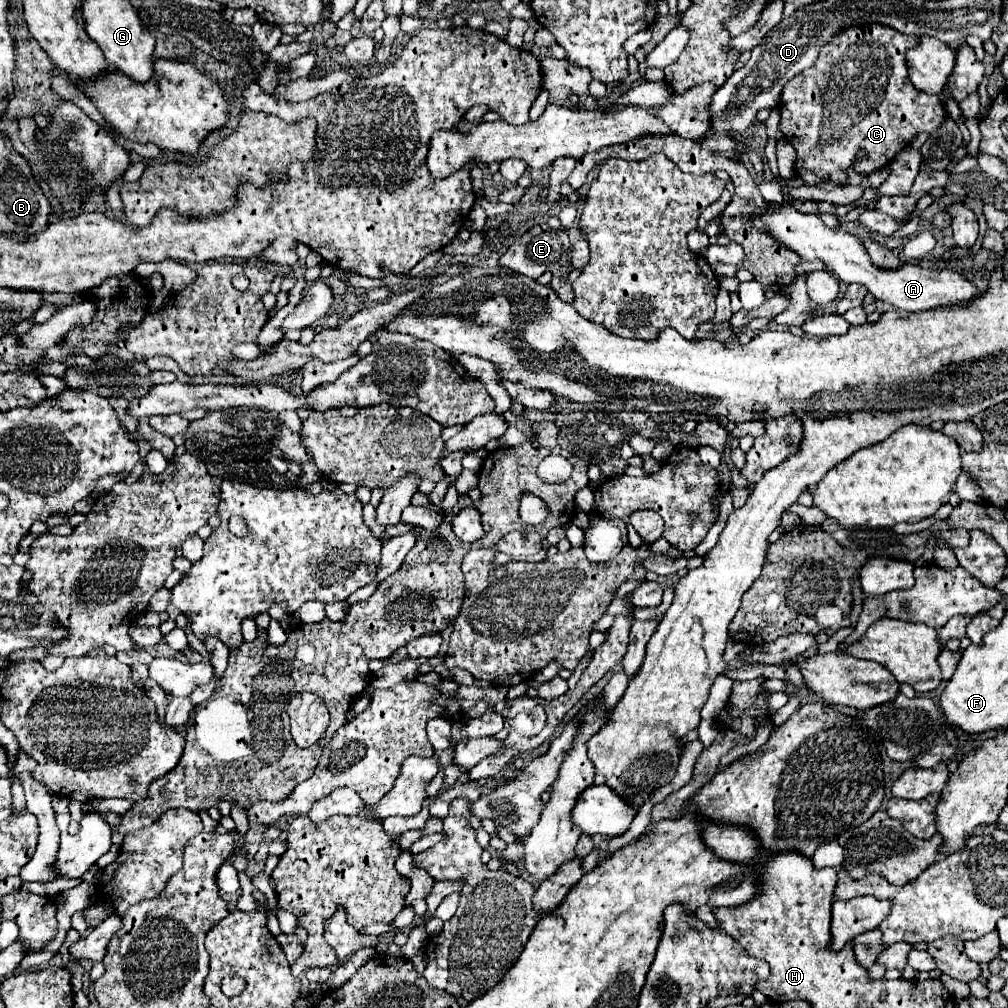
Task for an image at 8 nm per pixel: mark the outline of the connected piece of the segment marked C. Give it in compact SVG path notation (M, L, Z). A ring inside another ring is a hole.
M871 24L871 28L847 28L847 32L839 32L839 36L835 36L835 40L831 40L831 44L823 46L823 52L819 52L819 60L815 60L815 64L811 68L807 68L803 74L793 76L783 92L781 92L781 106L779 106L779 114L781 114L781 132L787 136L787 140L795 146L797 150L797 176L807 182L807 184L819 184L819 182L845 182L847 174L845 170L849 166L853 166L857 172L861 174L871 174L879 168L883 168L885 164L889 164L909 142L915 134L919 132L935 132L943 120L945 120L945 108L943 102L939 100L939 96L931 96L925 92L919 92L907 76L907 60L905 60L905 52L909 48L913 48L915 44L919 44L919 36L903 36L901 32L895 32L893 28L879 28L877 24Z

